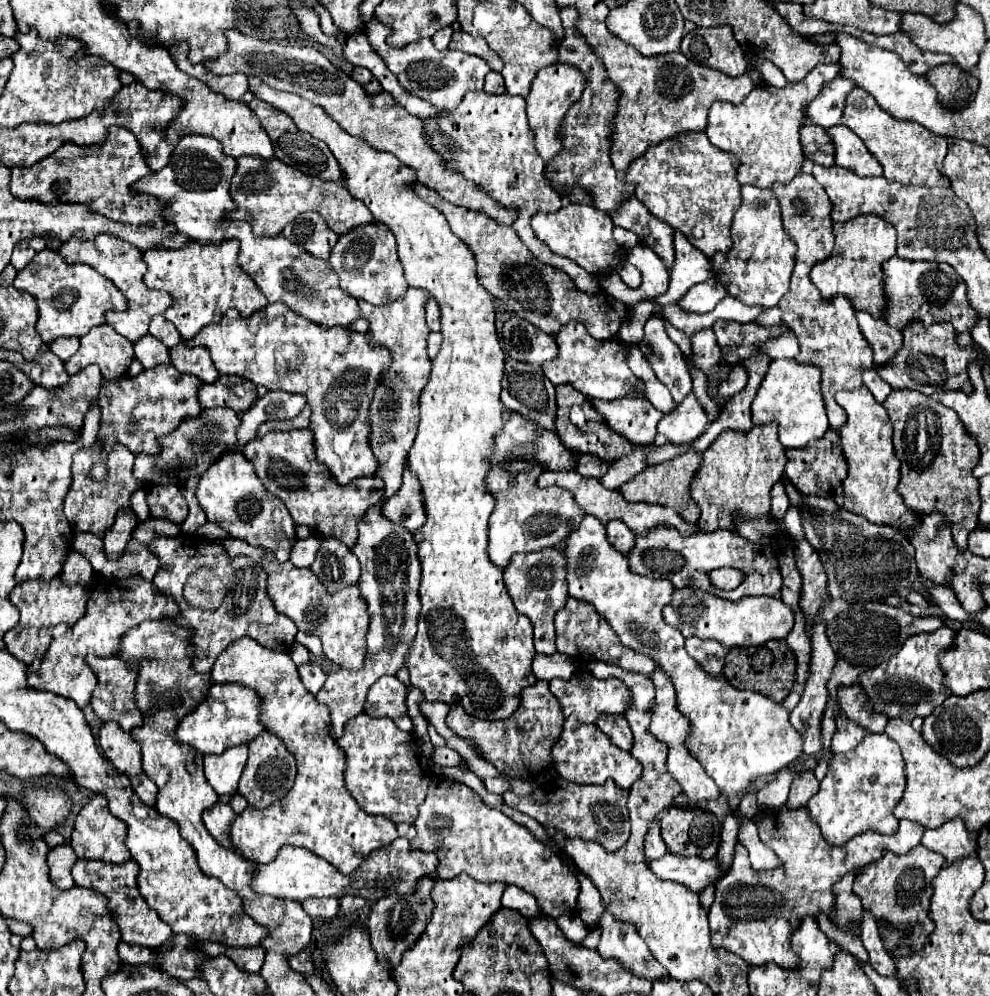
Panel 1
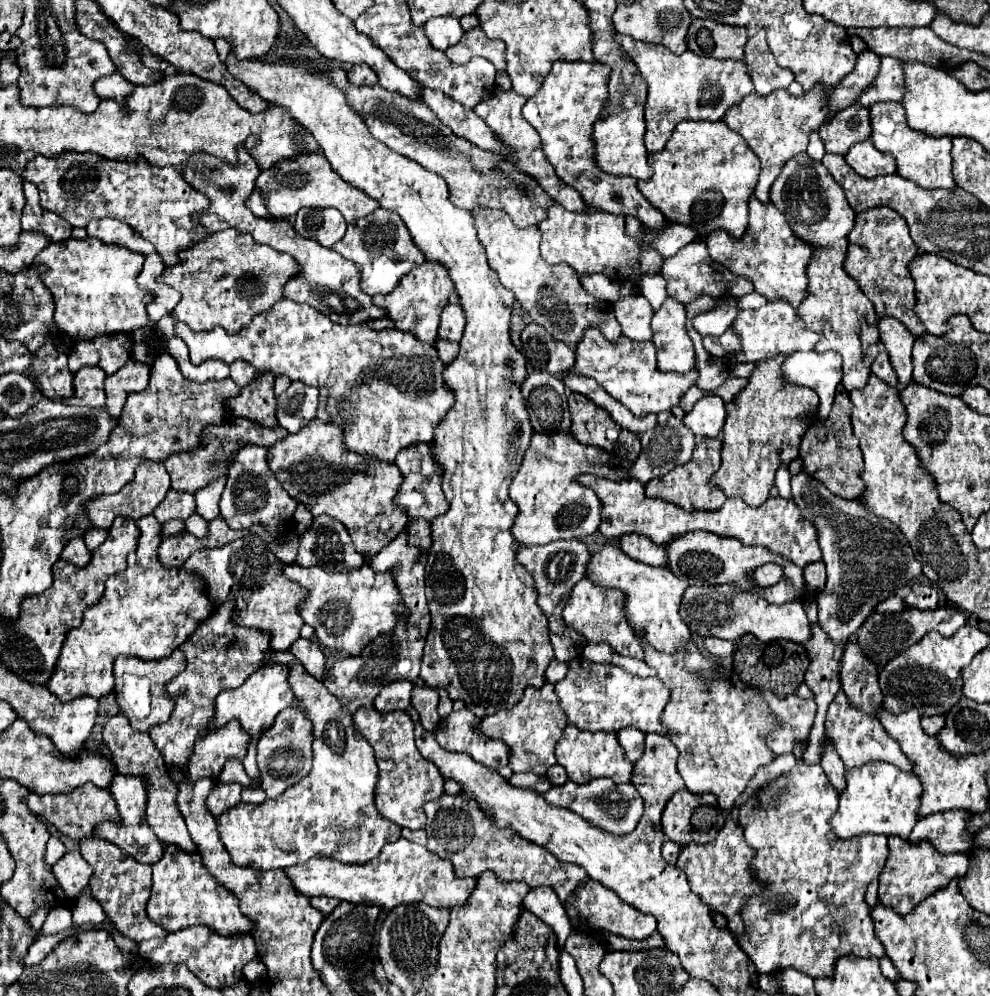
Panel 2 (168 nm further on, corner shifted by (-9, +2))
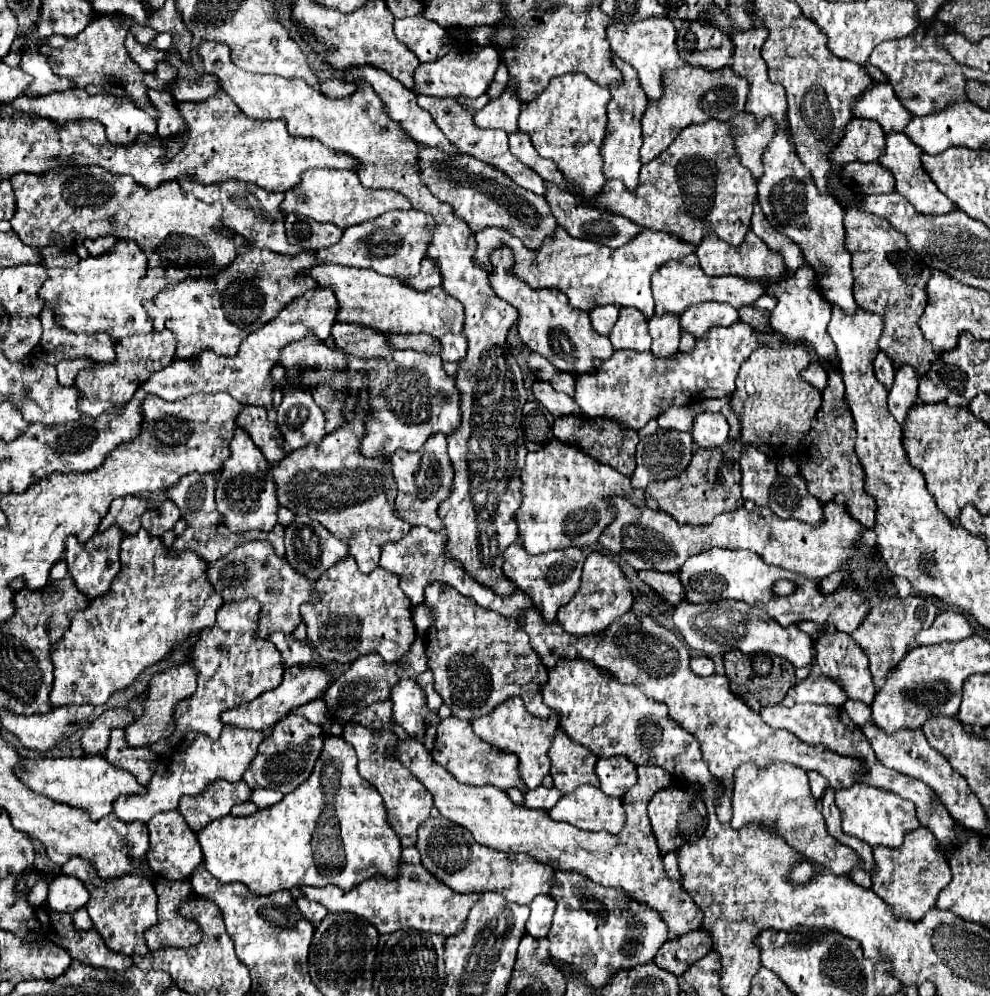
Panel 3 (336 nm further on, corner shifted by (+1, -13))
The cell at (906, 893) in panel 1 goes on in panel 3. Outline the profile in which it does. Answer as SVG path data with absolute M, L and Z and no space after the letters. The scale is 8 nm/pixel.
M918 827L918 829L910 831L910 833L906 833L906 835L904 835L904 843L902 843L898 849L874 847L874 859L876 859L878 875L874 875L872 891L874 891L880 899L884 899L884 901L894 909L894 915L898 915L900 919L912 919L912 921L922 919L922 917L936 905L938 893L952 881L952 873L950 873L948 861L946 861L944 853L940 851L934 833L928 831L926 827Z

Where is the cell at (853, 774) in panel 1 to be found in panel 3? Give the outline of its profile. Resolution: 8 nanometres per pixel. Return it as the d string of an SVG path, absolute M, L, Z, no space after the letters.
M858 783L858 787L836 791L836 807L840 809L842 815L842 831L866 841L872 847L876 845L898 847L902 845L904 833L920 827L920 823L916 821L914 803L894 795L892 791L878 789L864 783Z

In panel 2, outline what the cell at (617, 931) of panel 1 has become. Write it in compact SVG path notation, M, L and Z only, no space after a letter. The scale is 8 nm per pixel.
M588 880L584 888L578 888L572 894L572 900L568 900L566 904L566 912L574 930L582 930L582 932L590 932L590 928L596 928L596 930L602 928L610 934L626 936L630 940L646 940L656 930L656 920L652 920L652 916L636 912L636 908L620 902L610 888L604 888L602 884L596 884L594 880Z

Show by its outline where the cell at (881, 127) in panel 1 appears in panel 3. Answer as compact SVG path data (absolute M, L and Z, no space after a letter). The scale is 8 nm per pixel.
M890 133L890 135L886 135L886 149L884 149L884 155L880 157L880 163L884 163L884 167L894 175L896 191L900 195L906 195L906 199L910 199L910 203L914 203L916 211L920 211L924 215L946 215L946 213L954 211L956 205L936 187L936 183L924 171L924 167L920 163L920 155L922 155L922 149L918 145L910 143L910 139L906 139L904 133Z

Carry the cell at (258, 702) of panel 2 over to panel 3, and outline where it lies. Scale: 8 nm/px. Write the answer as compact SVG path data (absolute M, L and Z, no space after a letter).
M290 667L284 673L284 681L282 685L278 685L272 691L262 693L258 699L250 701L250 703L242 703L240 707L234 707L234 711L224 711L222 713L222 721L224 723L234 723L234 727L242 727L242 729L266 729L270 725L274 725L276 721L280 721L284 715L288 715L292 709L306 705L318 697L322 697L326 693L326 689L332 685L334 677L328 669L320 669L320 667Z

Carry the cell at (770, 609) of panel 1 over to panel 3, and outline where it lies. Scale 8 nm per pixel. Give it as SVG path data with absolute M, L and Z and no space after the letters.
M726 599L726 601L718 601L718 603L704 603L704 605L694 605L690 601L682 601L674 609L674 627L684 637L684 641L688 643L690 649L704 653L704 655L718 655L718 653L726 653L730 649L740 649L746 655L750 655L750 653L772 653L772 655L778 655L778 657L790 661L794 667L812 665L812 637L808 633L800 631L796 625L782 627L764 609L760 609L756 605L748 605L744 601Z

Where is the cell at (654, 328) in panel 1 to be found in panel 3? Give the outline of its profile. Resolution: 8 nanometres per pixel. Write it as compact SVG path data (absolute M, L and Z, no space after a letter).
M662 313L650 317L652 353L658 357L670 357L678 351L680 341L680 317Z

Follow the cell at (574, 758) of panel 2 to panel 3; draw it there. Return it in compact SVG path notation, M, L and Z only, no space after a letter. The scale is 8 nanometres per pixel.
M556 731L548 757L552 763L550 775L554 779L554 787L562 789L562 793L570 793L584 783L598 787L598 777L594 775L594 763L598 757L586 747L570 741L564 731Z

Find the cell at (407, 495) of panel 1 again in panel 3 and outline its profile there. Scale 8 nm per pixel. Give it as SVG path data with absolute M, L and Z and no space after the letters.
M434 433L418 451L394 451L394 455L390 457L390 467L398 483L396 511L410 525L426 525L430 529L440 527L436 509L438 503L442 503L450 495L452 479L454 479L454 469L446 453L446 447L448 447L446 435Z

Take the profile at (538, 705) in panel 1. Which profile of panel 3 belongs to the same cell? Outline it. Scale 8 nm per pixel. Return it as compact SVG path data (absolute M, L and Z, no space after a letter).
M510 697L504 703L500 703L492 713L488 713L480 719L474 719L472 729L482 741L488 741L490 745L494 745L498 749L504 749L504 751L518 755L520 775L526 781L528 789L536 789L542 783L542 779L548 775L548 769L550 769L548 749L550 749L550 743L554 739L554 731L558 729L556 717L538 719L526 711L520 697Z

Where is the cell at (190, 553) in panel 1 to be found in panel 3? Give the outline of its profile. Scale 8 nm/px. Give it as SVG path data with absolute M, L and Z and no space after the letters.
M250 541L244 543L242 547L236 547L234 551L230 551L230 555L210 565L208 579L212 581L214 589L222 593L226 601L256 597L262 603L262 615L258 627L260 637L268 637L272 631L282 631L290 635L296 629L296 625L302 623L300 605L307 602L315 604L321 597L310 579L306 579L302 573L290 567L286 557L278 557L274 553L270 541Z

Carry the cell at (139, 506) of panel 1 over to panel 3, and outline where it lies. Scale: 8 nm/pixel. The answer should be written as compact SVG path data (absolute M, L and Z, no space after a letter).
M140 529L136 535L124 535L120 557L122 569L116 575L110 591L92 599L86 609L74 611L68 631L58 643L52 643L50 647L54 665L54 689L50 693L52 707L68 703L106 703L114 691L132 685L132 681L146 667L164 659L178 641L200 633L204 627L212 627L216 623L216 609L224 603L224 599L214 591L212 583L208 581L208 561L200 559L198 553L178 553L166 547L160 537L154 537L148 531Z

